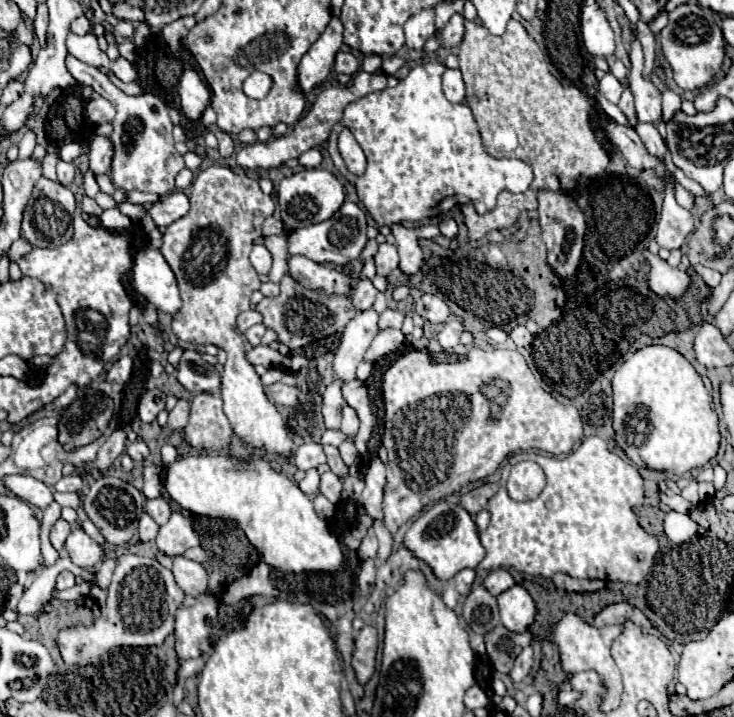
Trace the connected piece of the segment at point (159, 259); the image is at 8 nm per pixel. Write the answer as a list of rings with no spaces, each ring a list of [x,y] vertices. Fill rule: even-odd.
[[[152,247],[138,251],[134,257],[132,285],[158,311],[174,315],[182,307],[176,277],[162,253]]]

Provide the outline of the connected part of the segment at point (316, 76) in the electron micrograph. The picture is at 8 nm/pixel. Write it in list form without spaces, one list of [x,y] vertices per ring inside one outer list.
[[[334,17],[326,31],[320,35],[320,39],[308,49],[308,53],[300,59],[298,71],[296,71],[296,91],[308,95],[318,83],[322,83],[332,65],[334,57],[342,47],[342,23],[338,17]]]

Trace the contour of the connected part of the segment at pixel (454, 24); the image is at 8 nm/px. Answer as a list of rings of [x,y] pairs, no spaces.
[[[456,13],[454,17],[450,17],[448,25],[442,31],[442,47],[454,47],[462,41],[464,37],[464,15]]]

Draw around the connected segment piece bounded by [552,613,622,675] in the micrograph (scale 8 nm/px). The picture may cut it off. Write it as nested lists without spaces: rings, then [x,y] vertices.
[[[568,613],[560,619],[560,623],[554,627],[554,643],[560,649],[562,667],[568,675],[578,671],[594,669],[596,665],[604,661],[604,655],[610,655],[610,645],[614,637],[622,631],[622,625],[610,625],[610,627],[592,627],[584,623],[580,617]]]

